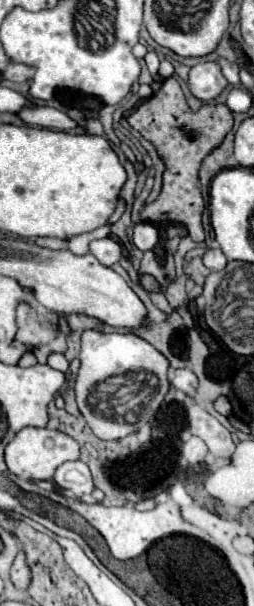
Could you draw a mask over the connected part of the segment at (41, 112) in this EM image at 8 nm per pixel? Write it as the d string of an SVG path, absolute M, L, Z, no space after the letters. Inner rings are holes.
M25 106L17 112L17 116L27 126L39 126L39 128L51 128L51 130L71 130L77 126L77 122L71 120L67 114L49 106Z

